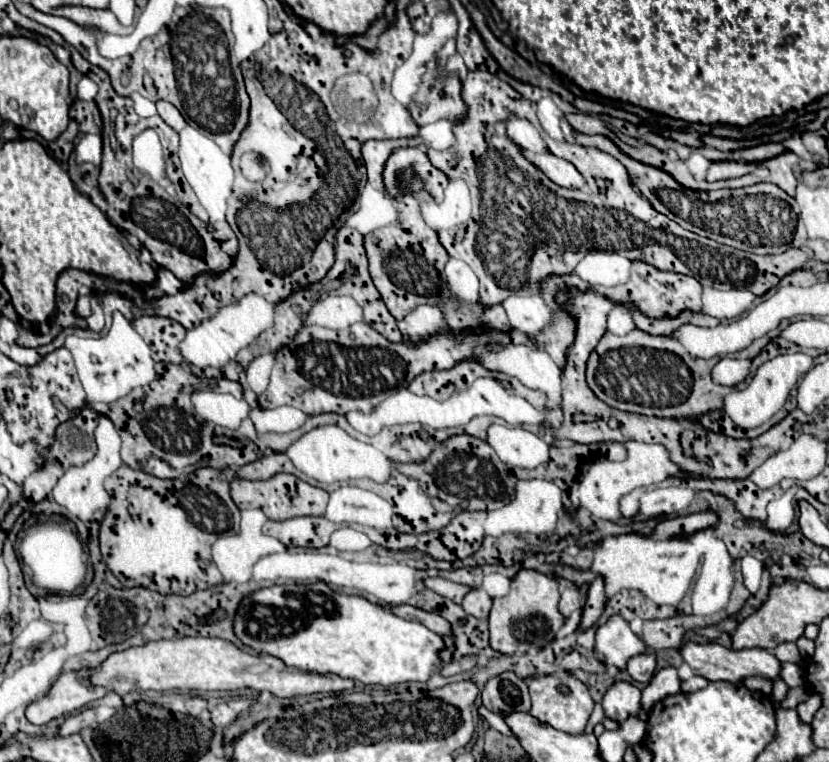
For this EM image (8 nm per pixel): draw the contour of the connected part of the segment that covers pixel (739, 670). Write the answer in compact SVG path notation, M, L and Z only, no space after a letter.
M687 641L685 645L681 645L681 657L689 663L689 667L693 669L695 675L705 677L707 681L729 681L729 683L741 683L741 679L749 677L749 675L761 675L767 679L775 679L775 687L772 689L771 698L774 702L779 703L785 699L789 687L779 679L779 669L781 663L765 649L727 649L719 643L695 643L695 641Z

